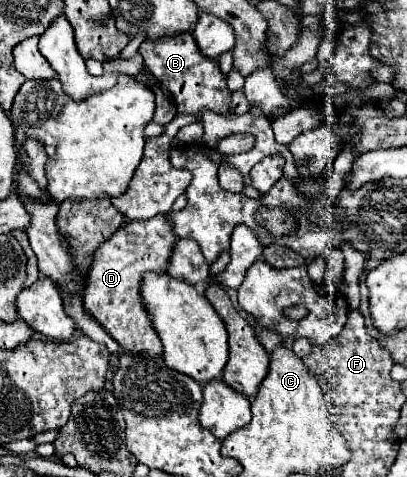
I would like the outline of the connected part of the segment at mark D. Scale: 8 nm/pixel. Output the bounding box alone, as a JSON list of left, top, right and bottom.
[83,214,177,356]

